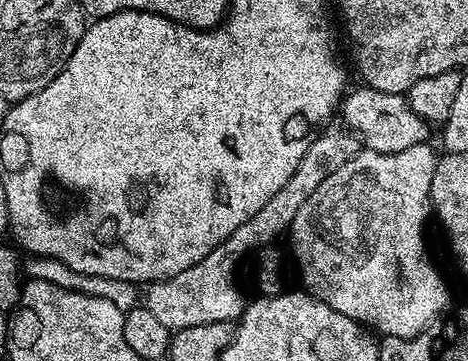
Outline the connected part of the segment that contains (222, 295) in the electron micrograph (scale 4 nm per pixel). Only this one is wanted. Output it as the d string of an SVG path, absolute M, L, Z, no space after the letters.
M329 128L329 133L321 132L313 136L308 142L306 155L302 155L302 163L298 163L298 171L290 175L290 183L282 187L266 202L262 211L250 215L234 235L230 235L206 259L194 263L194 267L186 267L178 275L174 275L165 281L154 281L146 289L146 307L154 311L154 315L169 331L175 331L182 327L198 327L198 323L218 323L219 321L235 322L246 308L244 293L236 282L236 272L240 269L240 260L257 249L273 244L277 239L289 232L292 228L294 215L302 208L302 203L314 195L314 191L338 167L342 167L350 159L354 159L361 152L362 142L355 133L347 128Z

